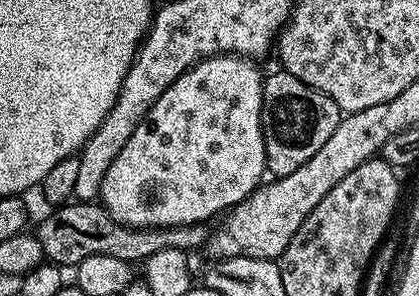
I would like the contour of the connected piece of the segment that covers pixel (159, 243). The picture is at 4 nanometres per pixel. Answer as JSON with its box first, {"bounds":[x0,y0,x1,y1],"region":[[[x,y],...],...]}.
{"bounds":[36,202,211,266],"region":[[[67,202],[51,212],[54,213],[39,222],[36,235],[43,257],[54,266],[77,266],[82,259],[96,254],[120,258],[134,266],[160,250],[175,249],[193,253],[193,248],[201,249],[211,234],[211,229],[205,223],[171,228],[129,228],[126,224],[116,222],[116,218],[112,218],[112,214],[108,214],[98,202]]]}

